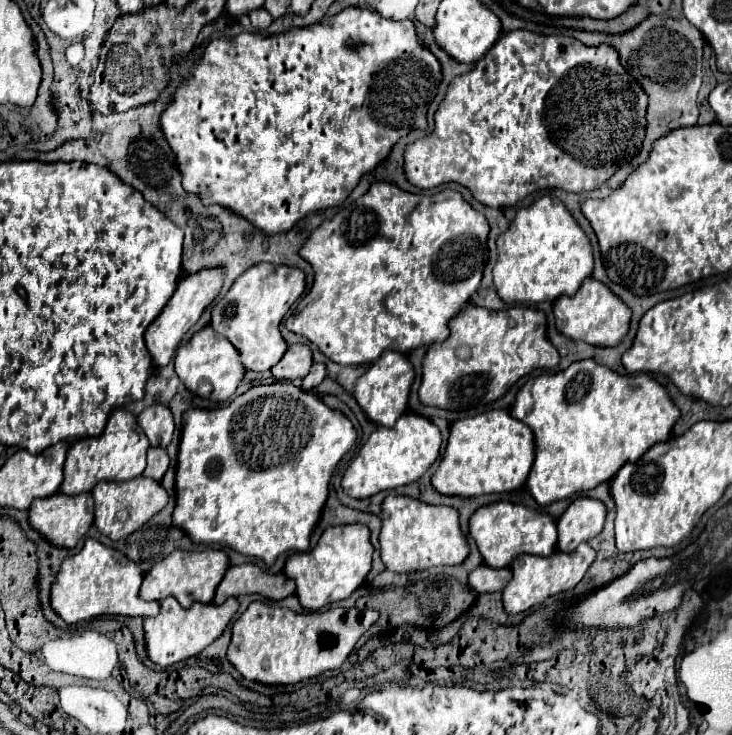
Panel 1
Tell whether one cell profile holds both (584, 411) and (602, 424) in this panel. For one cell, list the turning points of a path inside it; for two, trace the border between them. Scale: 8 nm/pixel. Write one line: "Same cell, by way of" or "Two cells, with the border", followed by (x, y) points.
Same cell, by way of (593, 419)

